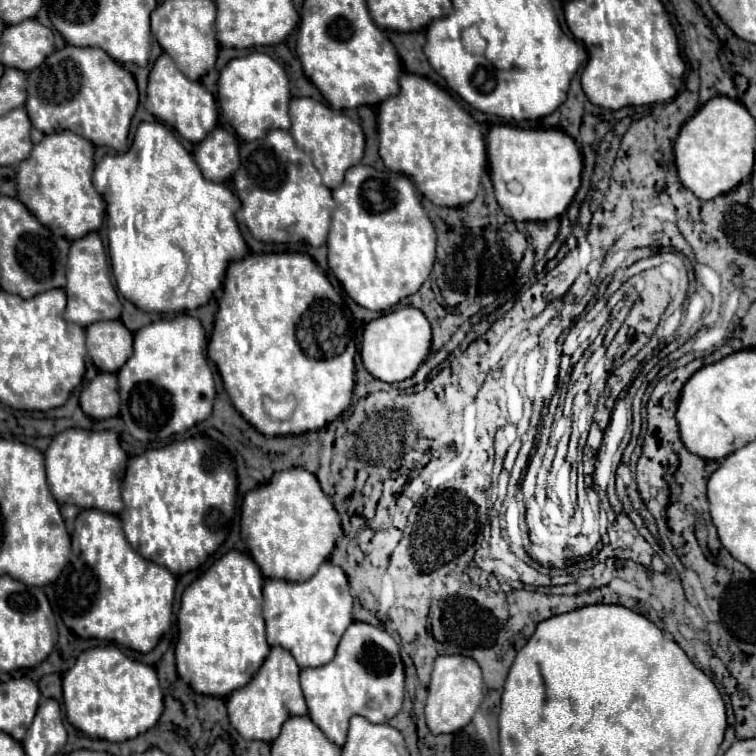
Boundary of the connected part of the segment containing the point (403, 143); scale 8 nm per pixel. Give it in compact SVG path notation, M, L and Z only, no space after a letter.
M405 72L399 78L401 92L377 106L379 156L383 164L409 176L417 190L437 206L469 204L487 170L483 128L433 80Z

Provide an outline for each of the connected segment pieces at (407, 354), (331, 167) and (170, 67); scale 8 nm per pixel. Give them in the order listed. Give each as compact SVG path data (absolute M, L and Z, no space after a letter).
M403 306L393 312L385 312L383 316L365 324L363 342L361 342L361 358L375 378L385 382L401 382L413 376L419 364L427 358L431 348L431 326L425 314L415 306Z
M293 98L289 104L289 116L291 116L291 134L295 138L295 144L313 158L313 164L323 176L325 186L337 188L343 182L345 170L359 164L363 158L365 136L361 126L355 120L351 120L347 114L335 112L313 98Z
M161 54L151 68L145 108L161 122L173 126L185 140L193 144L201 142L217 126L217 104L213 94L205 90L199 82L185 78L185 74L179 72L175 62L167 54Z

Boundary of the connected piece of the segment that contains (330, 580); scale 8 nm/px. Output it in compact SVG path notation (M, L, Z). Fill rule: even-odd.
M323 562L317 574L305 582L289 582L279 578L267 578L263 584L263 618L269 646L283 646L289 650L299 668L315 668L327 664L337 644L353 622L351 618L353 596L349 594L349 582L341 566Z

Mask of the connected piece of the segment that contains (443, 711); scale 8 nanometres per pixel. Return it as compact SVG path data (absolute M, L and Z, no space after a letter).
M459 654L437 658L425 702L425 720L433 734L451 734L467 726L475 716L481 700L483 700L483 676L481 668L477 666L477 662L473 662L473 658Z

